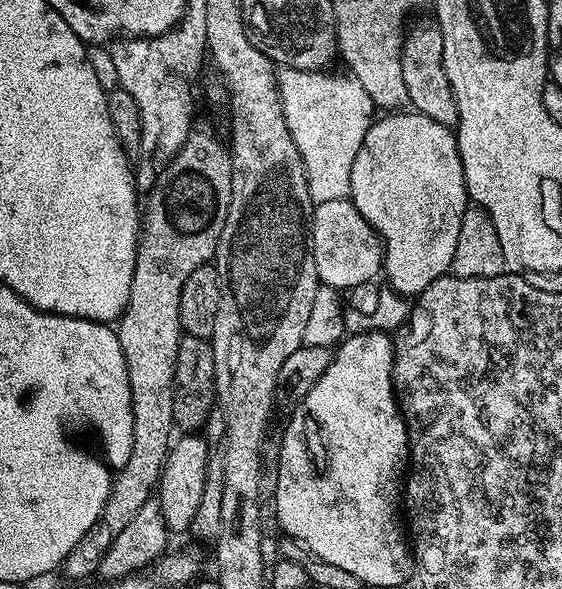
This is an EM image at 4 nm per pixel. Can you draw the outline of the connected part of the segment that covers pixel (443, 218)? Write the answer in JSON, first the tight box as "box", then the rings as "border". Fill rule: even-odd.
{"box":[349,111,469,298],"border":[[[391,111],[375,119],[353,162],[349,198],[378,233],[383,249],[382,272],[397,292],[414,298],[426,291],[429,283],[448,276],[453,251],[457,251],[457,235],[461,235],[461,219],[469,207],[461,155],[448,126],[414,111]]]}

